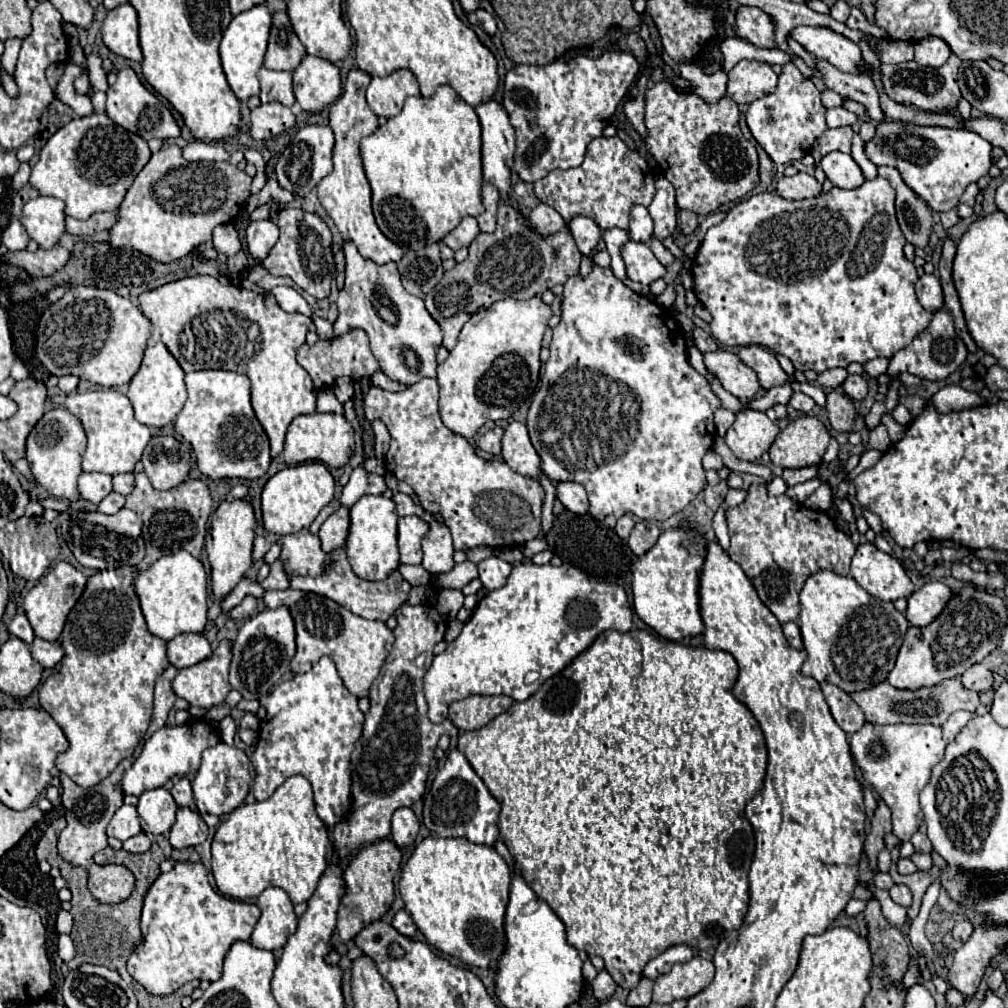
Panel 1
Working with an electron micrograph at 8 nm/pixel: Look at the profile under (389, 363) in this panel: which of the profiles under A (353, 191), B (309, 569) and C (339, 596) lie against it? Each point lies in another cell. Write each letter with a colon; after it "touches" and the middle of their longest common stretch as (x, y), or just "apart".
A: touches (366, 257)
B: apart
C: apart

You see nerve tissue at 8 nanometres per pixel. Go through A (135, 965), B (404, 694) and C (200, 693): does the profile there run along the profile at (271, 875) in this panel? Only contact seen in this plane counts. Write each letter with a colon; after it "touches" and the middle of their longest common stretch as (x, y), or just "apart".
A: touches (235, 898)
B: touches (330, 839)
C: apart

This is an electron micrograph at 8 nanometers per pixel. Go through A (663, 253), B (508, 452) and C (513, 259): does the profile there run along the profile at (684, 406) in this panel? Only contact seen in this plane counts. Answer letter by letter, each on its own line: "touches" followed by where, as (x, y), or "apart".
A: apart
B: touches (533, 446)
C: touches (570, 276)

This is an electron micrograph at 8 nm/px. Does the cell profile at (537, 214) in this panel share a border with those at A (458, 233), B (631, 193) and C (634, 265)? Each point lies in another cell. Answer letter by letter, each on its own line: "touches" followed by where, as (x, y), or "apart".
A: apart
B: touches (555, 210)
C: apart

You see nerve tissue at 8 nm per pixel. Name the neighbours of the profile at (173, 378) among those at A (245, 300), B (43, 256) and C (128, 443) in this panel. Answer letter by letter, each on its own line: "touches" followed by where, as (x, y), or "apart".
A: touches (170, 352)
B: apart
C: touches (135, 418)

